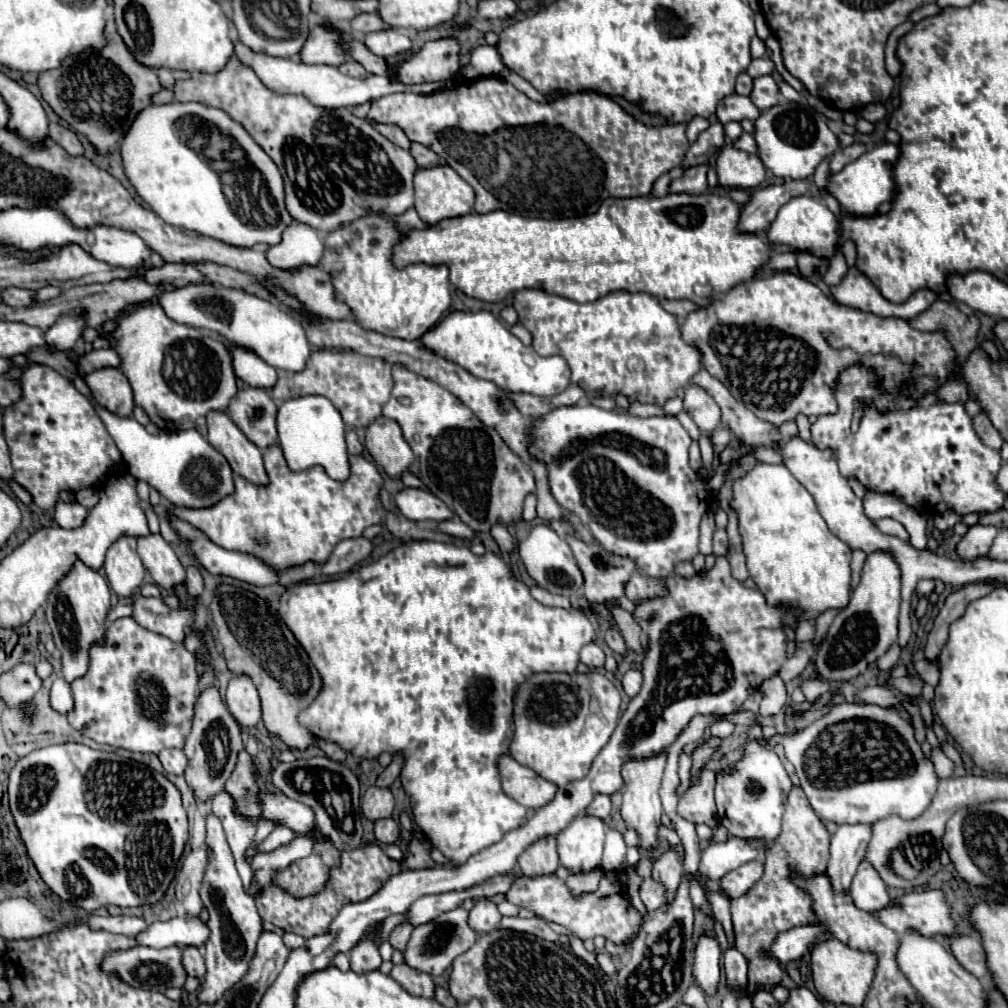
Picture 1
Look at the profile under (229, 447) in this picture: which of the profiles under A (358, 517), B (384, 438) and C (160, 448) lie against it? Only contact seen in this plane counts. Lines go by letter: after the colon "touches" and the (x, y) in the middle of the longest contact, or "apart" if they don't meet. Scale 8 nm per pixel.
A: touches (251, 482)
B: apart
C: touches (221, 454)

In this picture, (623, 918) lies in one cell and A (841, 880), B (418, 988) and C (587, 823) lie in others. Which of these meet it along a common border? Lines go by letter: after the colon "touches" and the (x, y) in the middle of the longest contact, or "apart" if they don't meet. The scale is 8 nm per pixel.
A: apart
B: apart
C: touches (584, 872)

